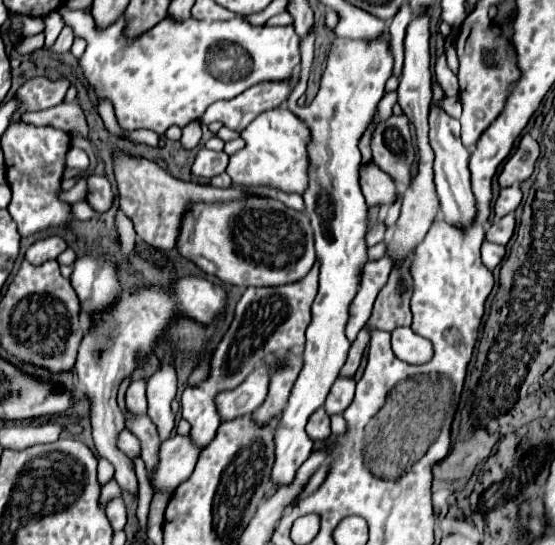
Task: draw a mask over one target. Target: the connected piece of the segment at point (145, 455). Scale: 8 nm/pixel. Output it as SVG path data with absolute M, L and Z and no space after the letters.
M125 413L125 425L129 431L133 431L139 437L141 449L143 449L141 459L145 461L145 467L147 467L149 477L151 477L151 473L157 467L159 447L161 447L161 439L159 439L159 433L155 431L155 423L151 423L151 419L147 415L133 417L133 415Z

